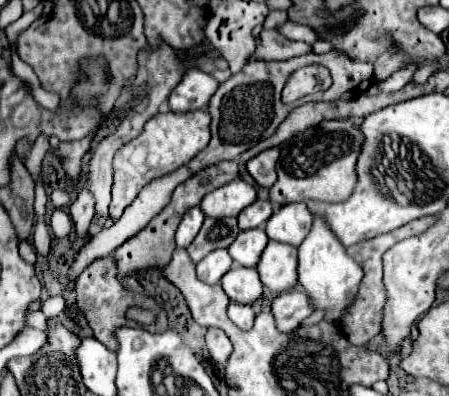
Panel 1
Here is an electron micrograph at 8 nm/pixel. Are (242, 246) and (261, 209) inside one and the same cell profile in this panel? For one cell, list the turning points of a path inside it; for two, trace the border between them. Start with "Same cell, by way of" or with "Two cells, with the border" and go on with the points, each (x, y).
Two cells, with the border (241, 231), (251, 230), (252, 228), (264, 227)

